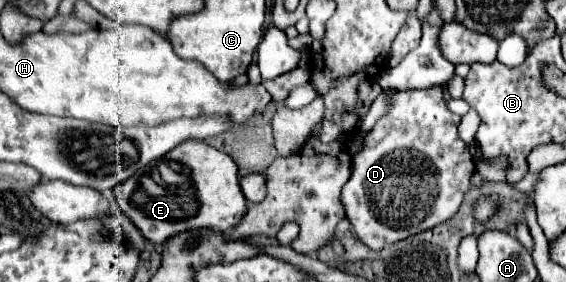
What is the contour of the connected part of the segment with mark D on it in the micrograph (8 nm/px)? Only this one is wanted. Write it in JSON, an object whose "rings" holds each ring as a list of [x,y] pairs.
{"rings":[[[443,87],[395,91],[389,99],[389,111],[367,133],[363,149],[353,157],[351,179],[341,193],[347,219],[373,251],[451,219],[475,175],[469,147],[457,131],[461,117],[447,109]]]}

